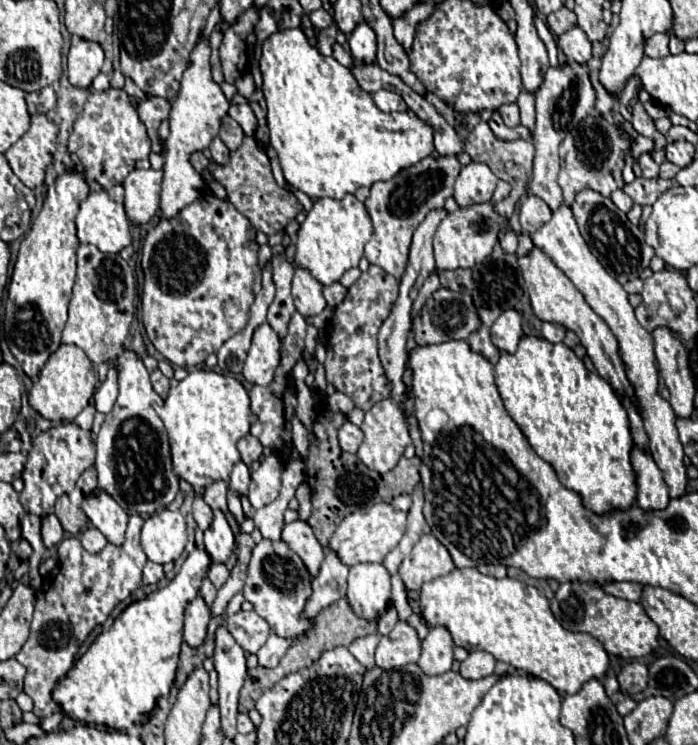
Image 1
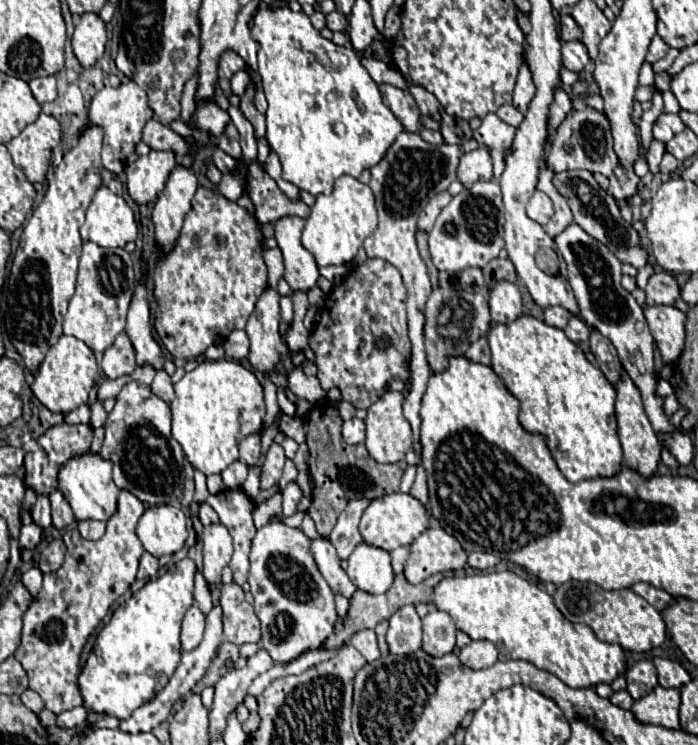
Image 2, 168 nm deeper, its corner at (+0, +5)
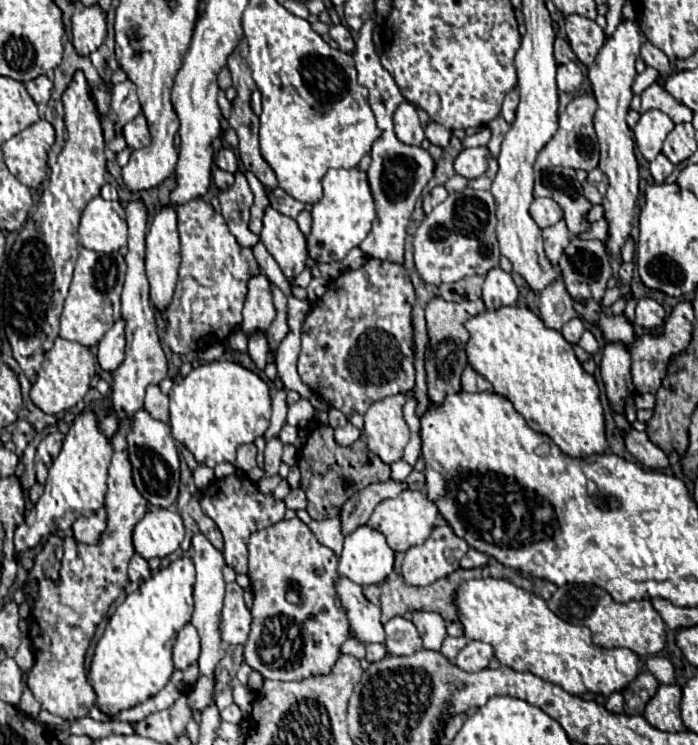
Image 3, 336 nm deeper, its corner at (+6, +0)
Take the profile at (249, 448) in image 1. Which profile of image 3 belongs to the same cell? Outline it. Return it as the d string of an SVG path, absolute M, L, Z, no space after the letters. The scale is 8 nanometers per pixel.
M246 444L238 448L238 458L234 462L234 466L242 472L248 472L252 468L256 468L256 446L254 444Z

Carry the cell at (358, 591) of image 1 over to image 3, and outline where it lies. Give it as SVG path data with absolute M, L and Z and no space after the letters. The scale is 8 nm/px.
M358 526L344 538L338 572L360 586L382 582L394 564L394 552L382 532L370 526Z

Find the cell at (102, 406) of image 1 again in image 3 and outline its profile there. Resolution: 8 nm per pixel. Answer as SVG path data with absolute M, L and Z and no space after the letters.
M118 320L106 334L104 338L100 340L98 344L98 362L100 362L100 368L104 372L112 372L120 366L120 362L124 360L124 326L126 322Z

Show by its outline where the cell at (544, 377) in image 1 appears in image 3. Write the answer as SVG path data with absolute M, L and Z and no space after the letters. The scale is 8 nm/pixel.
M502 306L498 310L484 310L482 314L466 322L466 330L470 334L466 342L466 356L470 368L482 374L494 386L496 394L508 398L516 412L524 416L526 424L534 432L550 436L554 444L572 458L604 452L606 434L598 384L594 376L582 370L580 362L574 356L572 344L562 338L562 332L546 328L544 322L532 310L522 306Z

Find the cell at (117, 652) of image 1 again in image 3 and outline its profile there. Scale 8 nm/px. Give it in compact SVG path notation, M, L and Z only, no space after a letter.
M182 556L156 572L136 592L128 594L116 608L96 646L88 672L88 682L92 684L98 696L98 708L104 714L114 716L120 710L132 708L166 686L174 672L174 666L168 666L172 664L174 634L190 622L194 610L192 586L194 562L188 556Z

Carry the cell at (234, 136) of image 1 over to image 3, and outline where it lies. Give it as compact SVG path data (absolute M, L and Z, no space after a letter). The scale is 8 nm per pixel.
M222 148L220 152L218 152L218 158L216 158L216 166L220 168L220 170L226 170L226 172L236 172L238 170L238 160L236 160L236 156L234 156L234 152L230 150L230 148Z

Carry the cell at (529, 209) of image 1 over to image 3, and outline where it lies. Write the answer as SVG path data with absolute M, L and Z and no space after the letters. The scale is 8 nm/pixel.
M534 198L530 206L530 216L540 228L552 226L554 222L562 220L562 208L552 200L552 198Z

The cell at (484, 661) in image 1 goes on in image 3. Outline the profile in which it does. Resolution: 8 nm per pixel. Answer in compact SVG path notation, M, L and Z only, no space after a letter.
M470 640L460 650L460 654L456 658L456 666L466 670L466 672L478 672L478 670L484 670L488 666L492 656L494 656L494 650L492 650L490 644L478 642L478 640Z

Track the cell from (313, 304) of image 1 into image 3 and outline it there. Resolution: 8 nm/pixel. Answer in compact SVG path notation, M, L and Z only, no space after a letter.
M266 206L262 218L260 240L266 250L280 264L286 278L296 278L306 268L306 238L300 232L296 220L280 214L272 206Z

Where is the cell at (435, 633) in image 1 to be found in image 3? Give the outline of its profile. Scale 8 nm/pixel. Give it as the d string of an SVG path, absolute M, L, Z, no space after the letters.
M414 610L412 612L412 622L418 628L424 648L426 650L440 650L442 640L446 638L446 626L444 618L434 612L424 612L424 610Z

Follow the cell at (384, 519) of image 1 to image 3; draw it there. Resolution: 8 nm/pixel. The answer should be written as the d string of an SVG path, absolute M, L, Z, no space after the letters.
M404 490L398 498L390 498L378 504L374 514L368 520L368 526L380 530L386 536L386 542L394 552L406 552L408 548L426 542L426 538L434 530L436 516L438 516L438 508L434 506L434 502L426 498L424 492Z

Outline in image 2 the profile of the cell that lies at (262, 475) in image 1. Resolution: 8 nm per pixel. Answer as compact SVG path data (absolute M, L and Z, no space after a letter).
M272 443L264 457L264 465L262 465L262 473L260 473L260 489L270 489L278 483L284 461L286 461L284 449L278 443Z

